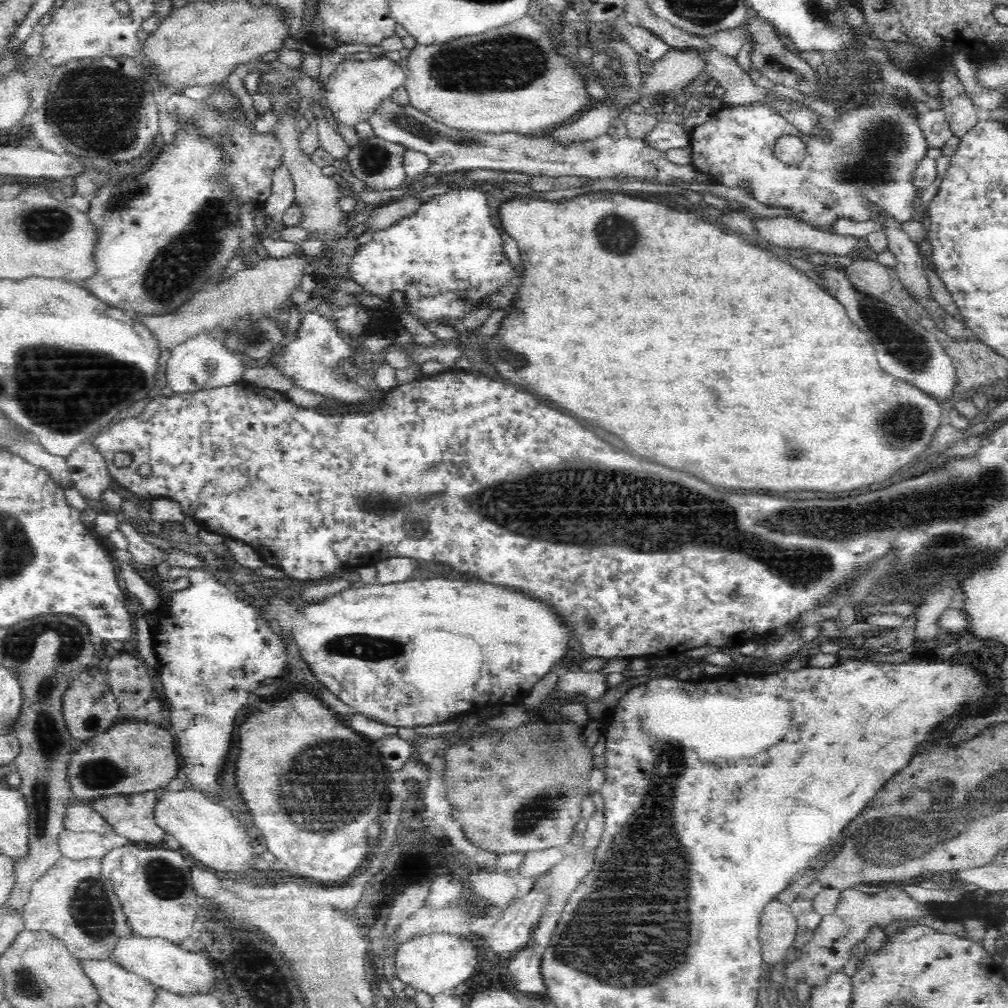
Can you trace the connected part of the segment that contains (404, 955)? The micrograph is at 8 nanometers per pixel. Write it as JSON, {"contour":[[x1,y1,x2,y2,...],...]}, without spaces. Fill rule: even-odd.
{"contour":[[446,932,422,933,398,944,395,955,397,979,416,991,438,995,451,991,479,969,479,941,474,937]]}

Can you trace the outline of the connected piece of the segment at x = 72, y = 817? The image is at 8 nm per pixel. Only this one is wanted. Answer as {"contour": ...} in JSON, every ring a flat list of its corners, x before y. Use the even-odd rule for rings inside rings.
{"contour":[[74,803,64,819,65,828,72,832,93,832,100,837,112,834,114,827,93,806]]}

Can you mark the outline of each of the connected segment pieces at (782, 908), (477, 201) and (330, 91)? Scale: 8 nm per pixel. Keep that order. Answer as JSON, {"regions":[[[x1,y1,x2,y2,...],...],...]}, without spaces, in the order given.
{"regions":[[[774,901,766,906,759,919,759,946,762,963,776,965,786,958,798,932,796,916,788,905]],[[477,189,452,190,421,203,408,218,378,232,368,244,363,244,351,264,351,273,355,282,366,291,390,303,389,297,394,290,404,292,415,318,426,321,437,321,436,318,440,317,458,319,462,314,479,308,480,300,508,284,514,276,512,272,516,270,504,262,501,234,501,229,492,223,484,192]],[[379,56,373,60,357,61,355,58,344,58,334,68,324,84,323,95,326,98,326,108,332,114,332,122,340,128,354,128,362,122,370,122,371,116,388,101,391,96,404,86,405,68,403,64,395,64,386,56]]]}

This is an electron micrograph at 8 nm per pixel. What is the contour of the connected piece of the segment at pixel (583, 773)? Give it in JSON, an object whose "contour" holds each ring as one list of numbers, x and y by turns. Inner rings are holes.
{"contour":[[557,710,552,712,552,719,554,722,550,724,550,734,546,730,546,734,542,732,536,732,532,722,526,723,520,728,514,728,512,732,499,728,492,730,492,732,486,732,486,734,480,734,478,731,464,738,458,743,452,744,446,749,446,754,442,757,442,783,444,783,444,792,448,798,448,803,454,808,450,810,452,812,452,821,460,824,460,830,466,837,466,840,476,848,480,848,480,851,486,850,486,852,494,852,497,856,500,855,525,855,527,852,548,850,549,848,562,848,563,845,570,845,570,838,576,833,576,826,583,819,581,815,581,806,583,800,590,797,593,792,588,784,588,778,590,778,590,772,594,770,594,754,592,753,592,747,586,745,586,737,582,733,583,724,579,725,572,722,562,722,560,718,555,717]]}

